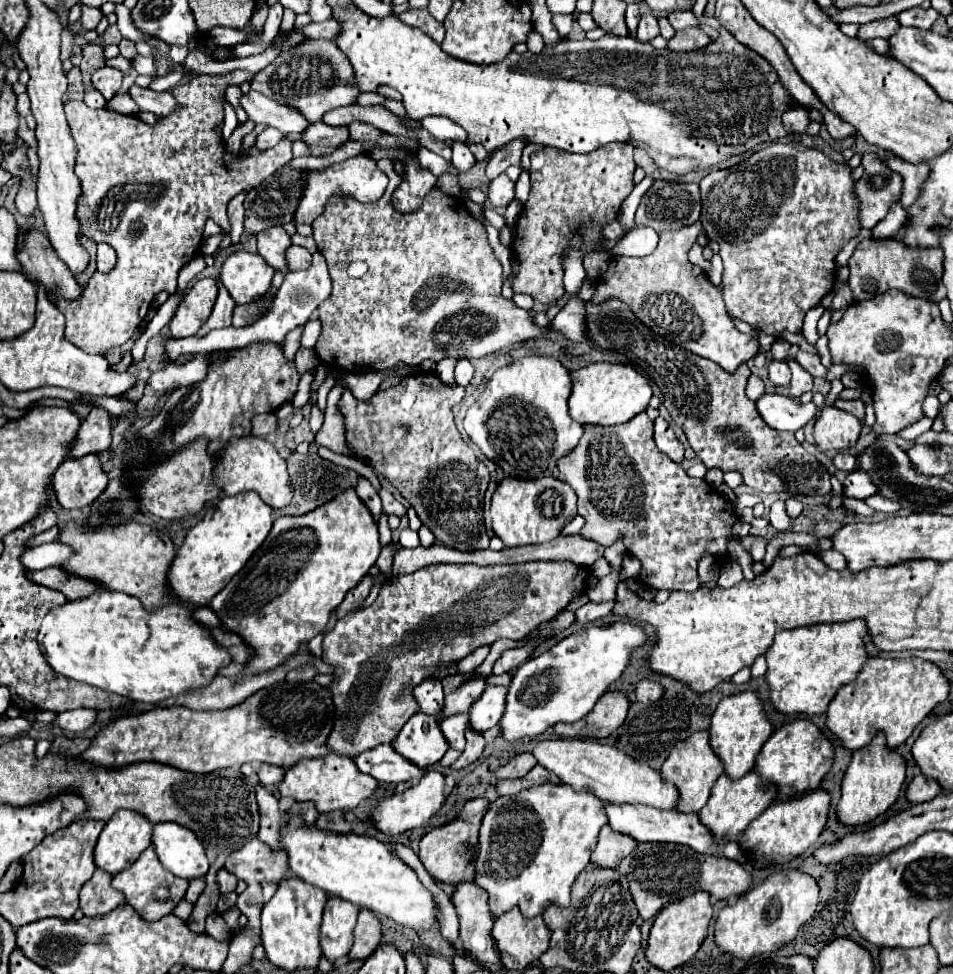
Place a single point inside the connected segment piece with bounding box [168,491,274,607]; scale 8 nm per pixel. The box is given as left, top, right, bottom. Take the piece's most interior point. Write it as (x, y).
(213, 552)

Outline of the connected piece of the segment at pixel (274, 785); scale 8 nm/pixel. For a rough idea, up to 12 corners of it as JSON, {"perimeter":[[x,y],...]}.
{"perimeter":[[264,763],[258,779],[265,789],[278,795],[284,769]]}

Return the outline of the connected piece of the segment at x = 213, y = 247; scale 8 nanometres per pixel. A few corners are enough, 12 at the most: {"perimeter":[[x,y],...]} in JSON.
{"perimeter":[[210,235],[200,247],[200,255],[214,255],[226,235]]}

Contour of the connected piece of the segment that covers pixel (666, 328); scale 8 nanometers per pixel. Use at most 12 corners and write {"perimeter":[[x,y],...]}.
{"perimeter":[[700,221],[612,259],[590,301],[622,299],[654,333],[734,371],[756,337],[688,261]]}

